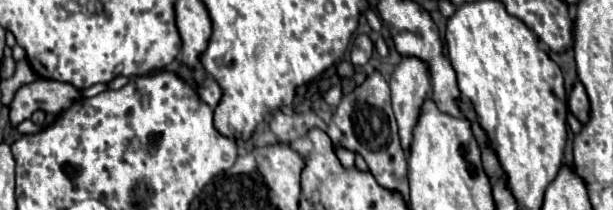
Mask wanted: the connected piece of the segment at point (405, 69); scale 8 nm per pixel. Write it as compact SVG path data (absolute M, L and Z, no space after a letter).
M404 57L390 77L390 89L392 89L392 109L398 123L400 143L404 153L408 155L412 145L412 131L418 123L426 95L430 93L428 65L420 59Z

